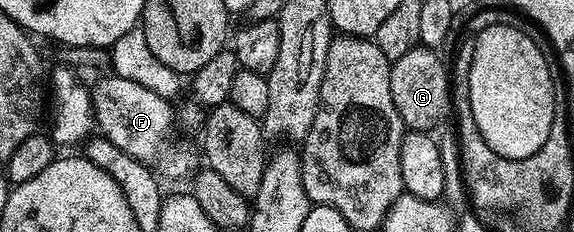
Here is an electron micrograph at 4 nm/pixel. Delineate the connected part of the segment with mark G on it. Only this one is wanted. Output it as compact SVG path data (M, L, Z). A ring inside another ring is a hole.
M423 45L410 49L406 57L398 57L392 63L390 93L394 97L394 109L410 131L433 130L432 126L450 111L450 71L439 59L437 52Z

